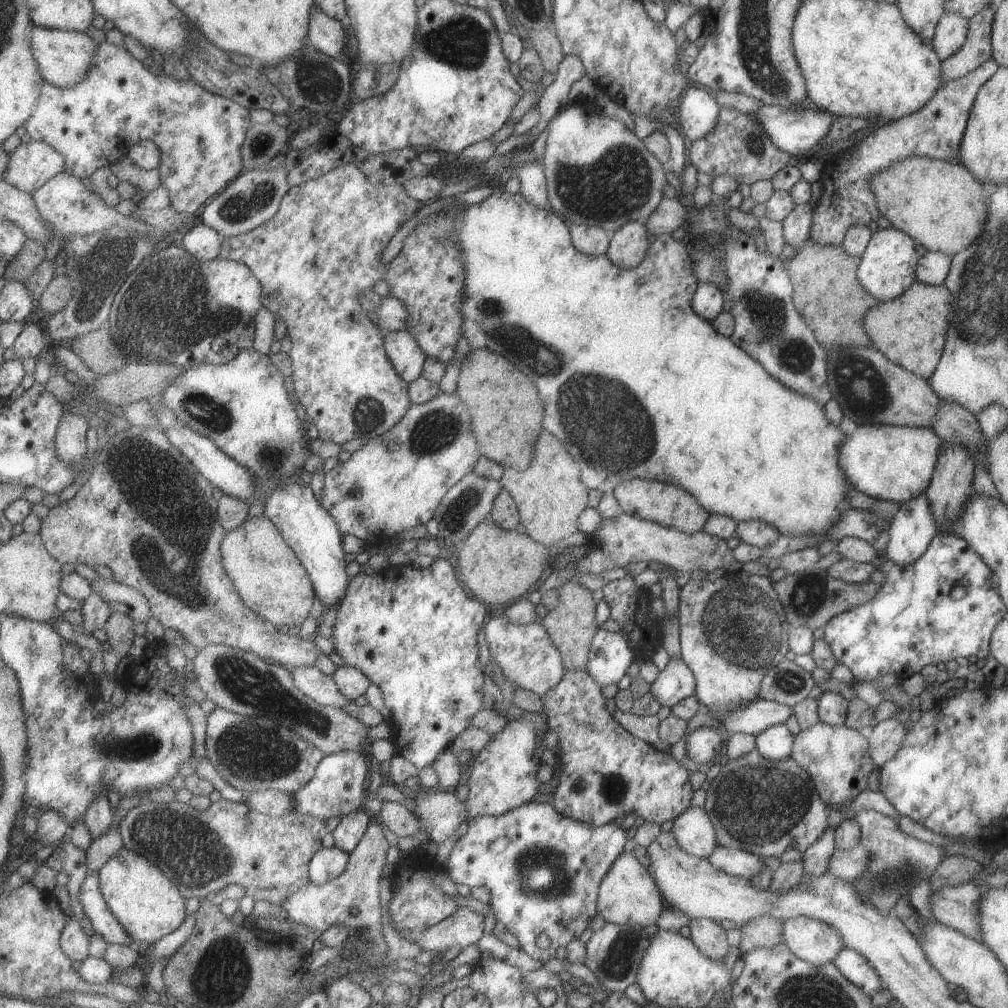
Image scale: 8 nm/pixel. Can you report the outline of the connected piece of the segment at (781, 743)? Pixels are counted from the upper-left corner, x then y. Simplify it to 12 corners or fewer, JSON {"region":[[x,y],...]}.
{"region":[[784,724],[754,736],[765,760],[789,758],[793,735]]}

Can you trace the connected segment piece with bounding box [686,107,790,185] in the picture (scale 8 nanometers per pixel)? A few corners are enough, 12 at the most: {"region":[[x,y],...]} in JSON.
{"region":[[722,107],[686,158],[711,178],[770,180],[789,153],[751,116]]}

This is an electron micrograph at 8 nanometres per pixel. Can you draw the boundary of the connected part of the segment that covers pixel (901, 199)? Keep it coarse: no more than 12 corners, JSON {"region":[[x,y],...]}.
{"region":[[912,156],[869,180],[893,228],[955,256],[990,188],[961,164]]}

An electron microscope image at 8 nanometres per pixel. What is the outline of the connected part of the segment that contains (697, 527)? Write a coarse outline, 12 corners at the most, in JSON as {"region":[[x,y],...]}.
{"region":[[639,477],[612,495],[625,514],[691,534],[709,514],[686,490]]}

